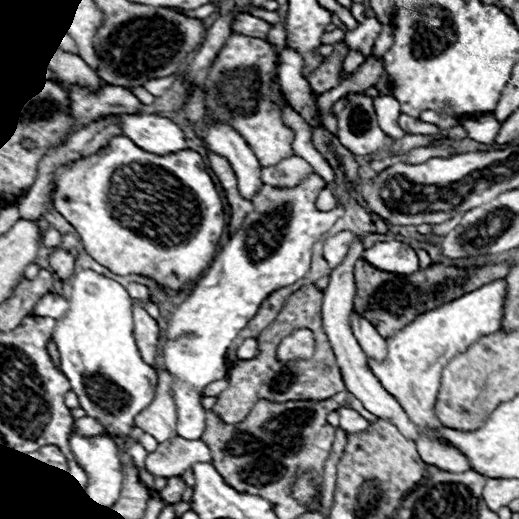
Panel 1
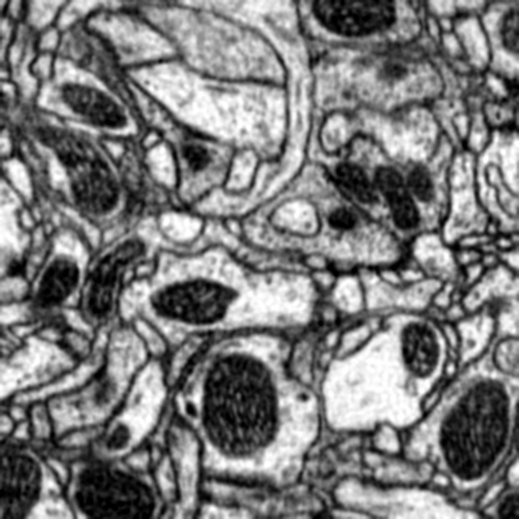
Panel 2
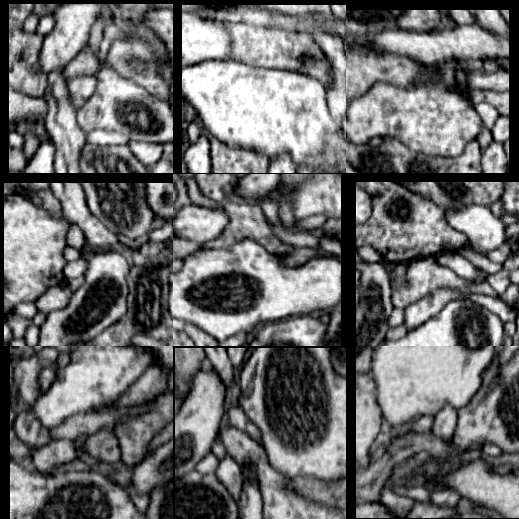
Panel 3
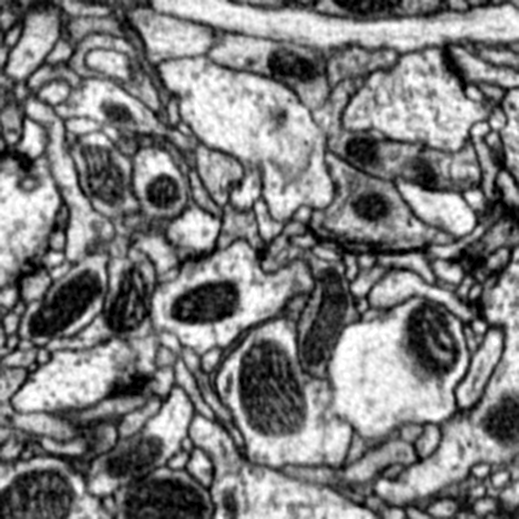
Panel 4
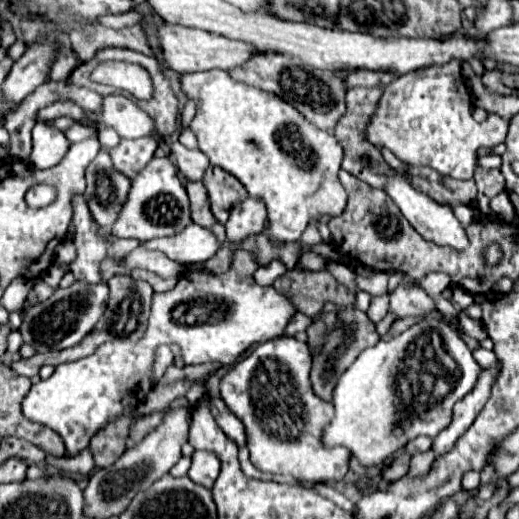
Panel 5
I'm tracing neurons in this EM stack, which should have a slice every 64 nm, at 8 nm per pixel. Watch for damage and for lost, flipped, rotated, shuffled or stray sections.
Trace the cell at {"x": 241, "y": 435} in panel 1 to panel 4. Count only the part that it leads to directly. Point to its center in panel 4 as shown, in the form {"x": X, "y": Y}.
{"x": 459, "y": 171}

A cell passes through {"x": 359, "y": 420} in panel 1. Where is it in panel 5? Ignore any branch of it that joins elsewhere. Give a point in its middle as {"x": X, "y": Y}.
{"x": 425, "y": 118}

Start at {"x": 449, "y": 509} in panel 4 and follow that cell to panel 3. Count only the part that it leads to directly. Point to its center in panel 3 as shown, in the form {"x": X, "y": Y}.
{"x": 443, "y": 498}

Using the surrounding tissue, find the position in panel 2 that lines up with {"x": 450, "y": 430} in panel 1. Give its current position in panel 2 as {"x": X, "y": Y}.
{"x": 277, "y": 47}

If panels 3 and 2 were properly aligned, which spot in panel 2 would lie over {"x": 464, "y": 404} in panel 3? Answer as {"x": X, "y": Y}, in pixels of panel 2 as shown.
{"x": 406, "y": 432}

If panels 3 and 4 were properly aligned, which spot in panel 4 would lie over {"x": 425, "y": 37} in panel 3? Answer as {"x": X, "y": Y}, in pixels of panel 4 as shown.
{"x": 418, "y": 24}

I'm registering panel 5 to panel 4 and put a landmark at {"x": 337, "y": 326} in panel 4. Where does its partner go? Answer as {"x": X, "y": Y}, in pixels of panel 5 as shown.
{"x": 354, "y": 350}

